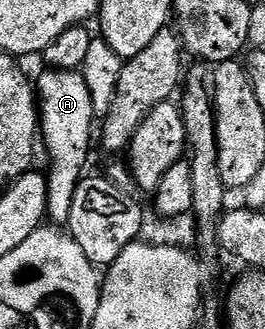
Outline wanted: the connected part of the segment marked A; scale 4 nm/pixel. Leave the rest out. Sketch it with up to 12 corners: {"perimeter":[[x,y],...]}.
{"perimeter":[[80,71],[35,80],[48,150],[48,214],[67,224],[88,150],[92,102]]}

